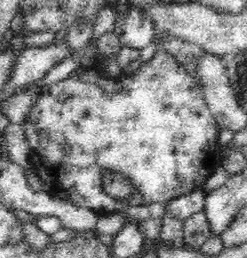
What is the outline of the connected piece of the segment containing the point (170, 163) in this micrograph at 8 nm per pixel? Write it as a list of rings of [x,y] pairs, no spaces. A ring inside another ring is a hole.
[[[161,49],[151,60],[143,63],[131,75],[121,74],[119,77],[109,77],[106,72],[101,72],[101,69],[92,64],[87,64],[82,69],[76,71],[70,78],[44,86],[37,102],[31,108],[31,112],[27,114],[23,124],[21,124],[23,125],[25,139],[27,139],[27,145],[29,145],[29,163],[35,169],[36,178],[43,181],[43,184],[47,186],[47,193],[52,197],[62,198],[75,206],[89,208],[97,212],[98,216],[113,215],[121,210],[125,210],[129,206],[164,202],[165,200],[189,194],[195,188],[200,188],[204,179],[216,168],[218,160],[220,160],[218,159],[220,157],[217,156],[222,151],[223,146],[217,141],[220,129],[208,107],[205,93],[195,82],[170,51]],[[105,170],[118,172],[135,186],[135,191],[129,199],[120,200],[105,193],[105,190],[103,190],[103,172]]]

